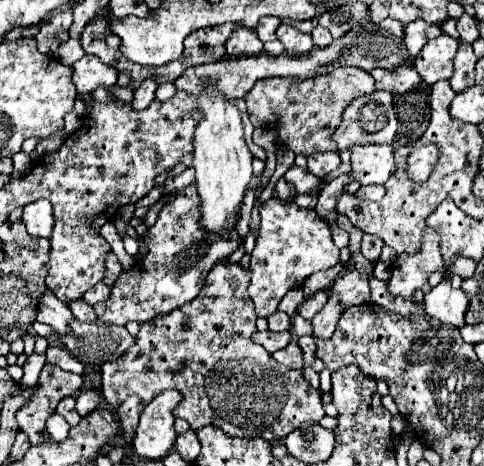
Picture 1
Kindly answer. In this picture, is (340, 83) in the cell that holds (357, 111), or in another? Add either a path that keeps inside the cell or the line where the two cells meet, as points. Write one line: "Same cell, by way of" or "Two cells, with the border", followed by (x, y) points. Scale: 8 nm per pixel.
Two cells, with the border (338, 150), (332, 136), (340, 125), (343, 111), (351, 104), (353, 99), (361, 95), (370, 95), (376, 90)

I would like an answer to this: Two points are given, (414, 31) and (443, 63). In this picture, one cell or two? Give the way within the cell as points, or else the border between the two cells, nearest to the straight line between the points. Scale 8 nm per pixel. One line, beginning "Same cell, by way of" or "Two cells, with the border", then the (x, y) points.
Two cells, with the border (414, 60), (425, 46), (425, 43), (428, 43), (431, 39), (436, 39), (444, 33)

